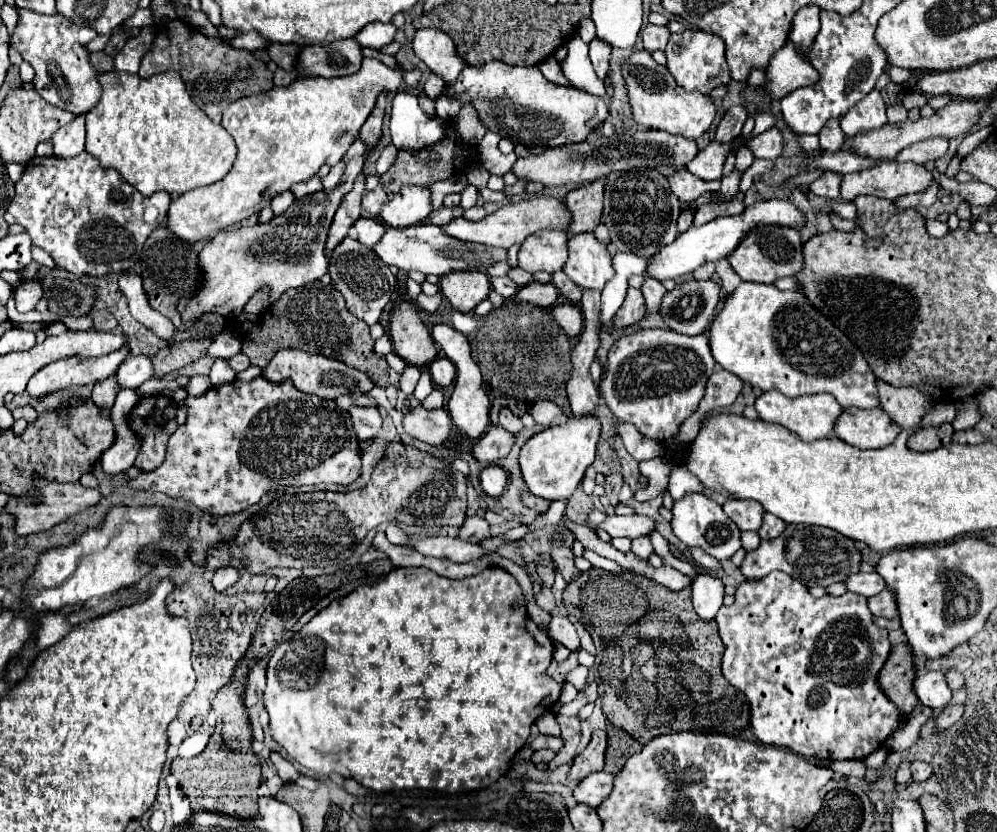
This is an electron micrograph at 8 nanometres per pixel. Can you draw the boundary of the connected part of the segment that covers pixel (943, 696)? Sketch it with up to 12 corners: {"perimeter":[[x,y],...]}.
{"perimeter":[[918,672],[914,692],[924,706],[942,710],[952,696],[944,672]]}

